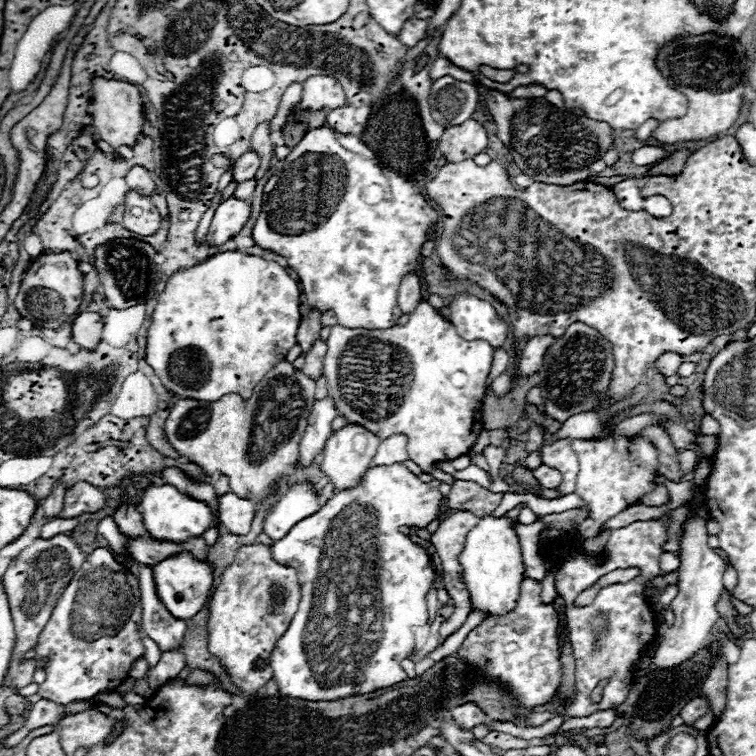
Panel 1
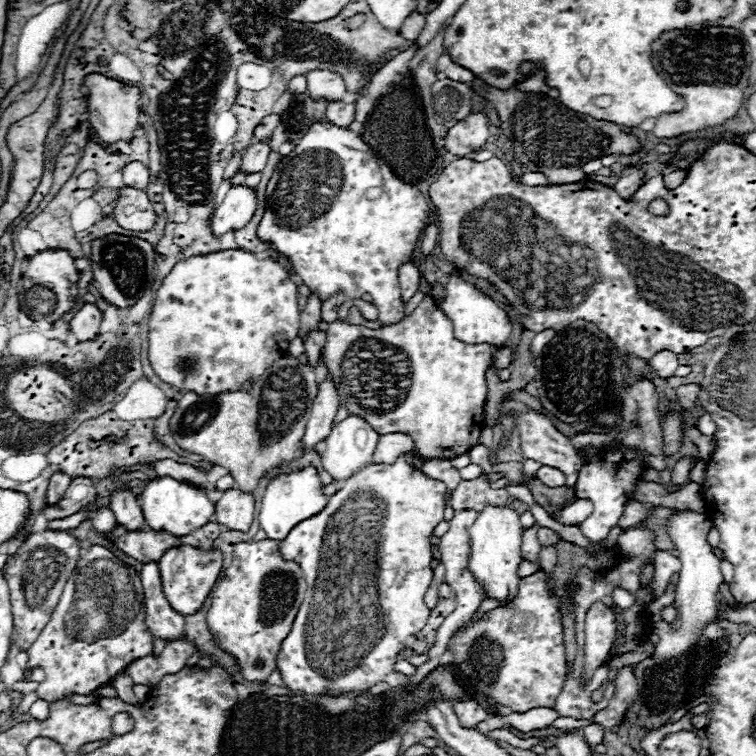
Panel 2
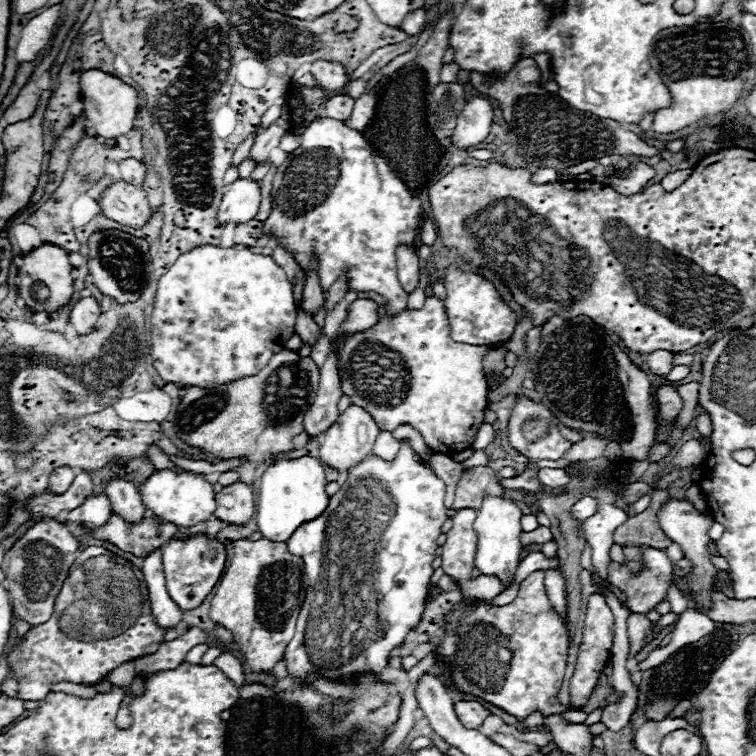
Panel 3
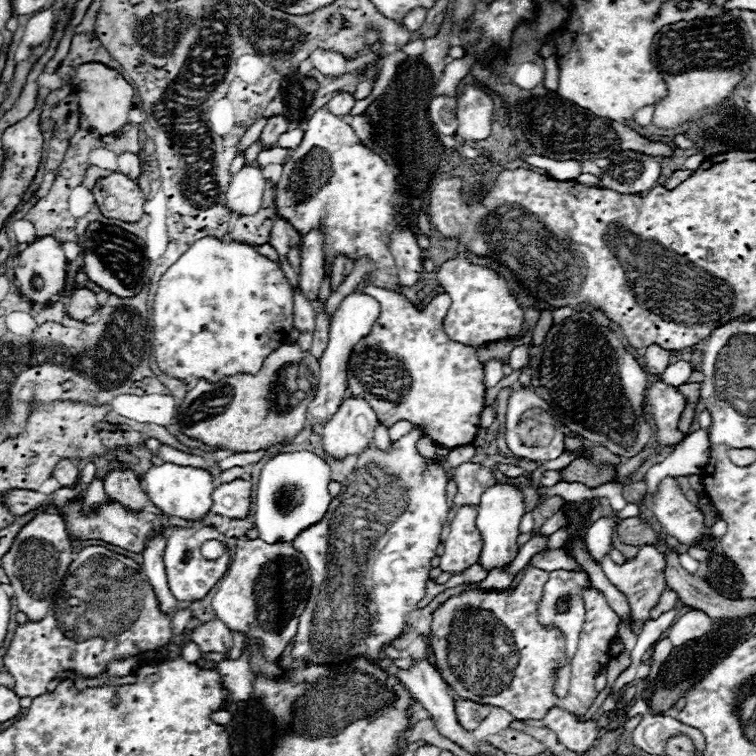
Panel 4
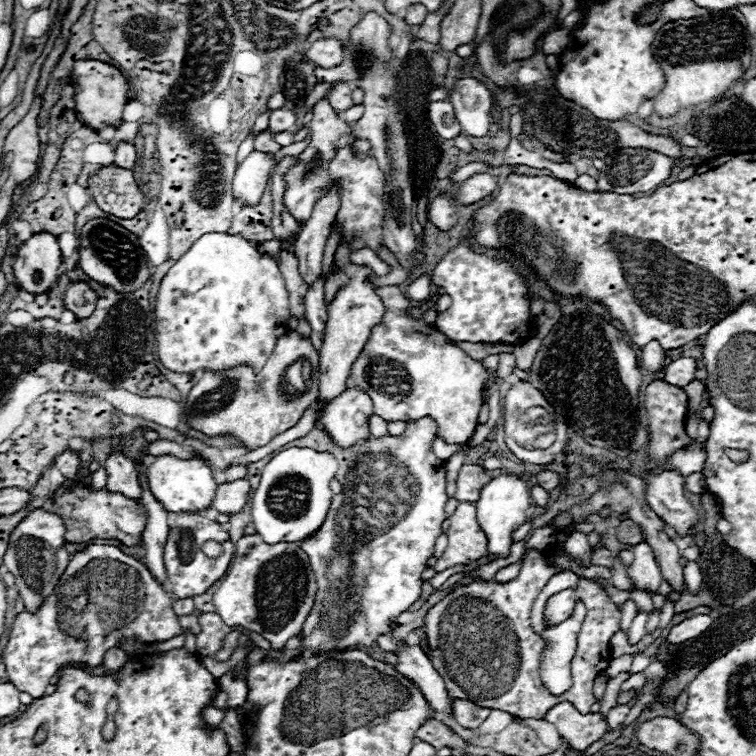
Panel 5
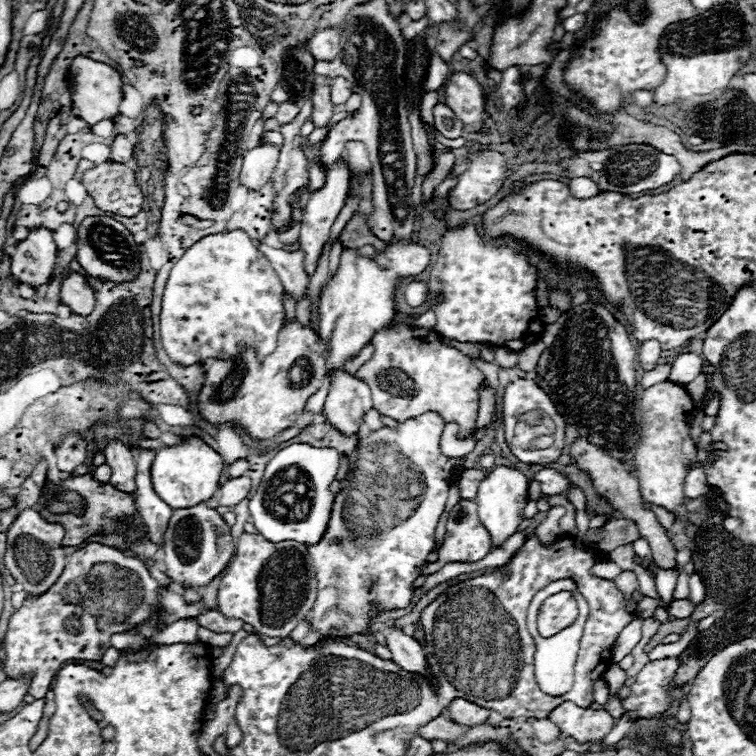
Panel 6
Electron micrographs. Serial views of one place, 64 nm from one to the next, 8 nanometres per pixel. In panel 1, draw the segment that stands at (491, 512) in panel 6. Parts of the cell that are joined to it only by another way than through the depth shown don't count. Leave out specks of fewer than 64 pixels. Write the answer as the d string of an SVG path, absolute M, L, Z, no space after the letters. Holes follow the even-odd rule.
M486 514L468 532L466 548L460 554L460 564L464 568L464 580L470 590L474 610L484 608L490 614L508 614L516 606L520 584L524 580L524 562L514 522L516 520L506 516L494 518L492 514Z

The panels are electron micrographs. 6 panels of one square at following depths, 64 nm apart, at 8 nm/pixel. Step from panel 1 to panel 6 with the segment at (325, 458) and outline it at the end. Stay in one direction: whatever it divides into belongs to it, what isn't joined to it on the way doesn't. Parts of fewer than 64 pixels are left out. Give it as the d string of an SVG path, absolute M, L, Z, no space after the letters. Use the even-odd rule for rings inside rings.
M338 370L324 404L328 422L344 434L354 434L360 432L364 412L370 408L372 396L368 384L346 370Z

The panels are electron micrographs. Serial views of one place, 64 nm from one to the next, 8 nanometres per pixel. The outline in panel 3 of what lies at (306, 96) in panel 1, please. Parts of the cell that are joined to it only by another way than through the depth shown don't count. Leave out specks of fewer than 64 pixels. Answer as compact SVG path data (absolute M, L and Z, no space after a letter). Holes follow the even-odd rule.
M316 60L312 62L312 74L316 76L316 84L322 90L338 90L346 86L346 70L342 68L340 62L330 62L330 60Z

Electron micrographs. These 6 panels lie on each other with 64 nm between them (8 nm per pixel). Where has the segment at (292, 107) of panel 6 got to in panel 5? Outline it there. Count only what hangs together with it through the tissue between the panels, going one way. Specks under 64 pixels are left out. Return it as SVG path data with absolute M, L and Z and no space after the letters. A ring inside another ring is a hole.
M280 108L280 110L274 110L272 116L270 116L270 128L272 128L272 134L276 132L284 132L288 128L294 126L294 120L296 120L296 112L294 110L288 110L288 108Z

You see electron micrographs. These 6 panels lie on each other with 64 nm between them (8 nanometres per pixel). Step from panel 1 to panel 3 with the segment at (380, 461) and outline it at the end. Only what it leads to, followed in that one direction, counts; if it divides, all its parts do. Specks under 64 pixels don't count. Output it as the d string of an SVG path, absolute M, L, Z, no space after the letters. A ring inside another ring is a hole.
M380 430L378 434L380 434L380 436L376 438L376 448L374 448L374 452L394 452L394 454L382 456L382 458L388 458L388 460L392 460L392 458L396 456L398 448L400 448L400 442L392 438L391 432L385 432L384 430Z

